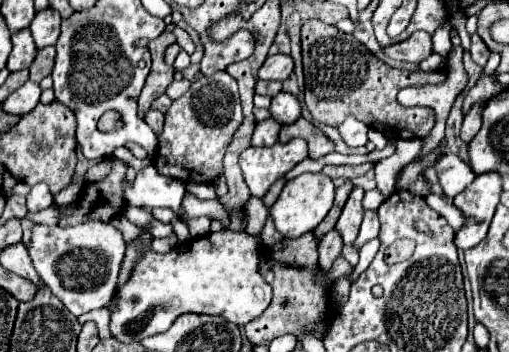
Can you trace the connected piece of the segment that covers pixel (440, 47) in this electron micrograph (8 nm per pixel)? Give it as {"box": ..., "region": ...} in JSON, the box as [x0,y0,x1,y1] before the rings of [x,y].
{"box":[432,22,452,56],"region":[[[450,22],[442,24],[436,34],[432,36],[432,52],[440,54],[440,56],[448,56],[450,50],[452,50],[452,44],[450,44]]]}

